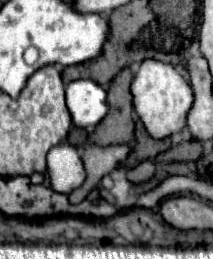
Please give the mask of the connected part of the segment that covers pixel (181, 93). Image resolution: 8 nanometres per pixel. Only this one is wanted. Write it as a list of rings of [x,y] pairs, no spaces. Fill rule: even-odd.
[[[144,60],[132,82],[134,110],[152,138],[168,138],[186,126],[186,116],[194,104],[190,82],[170,64],[158,60]]]

